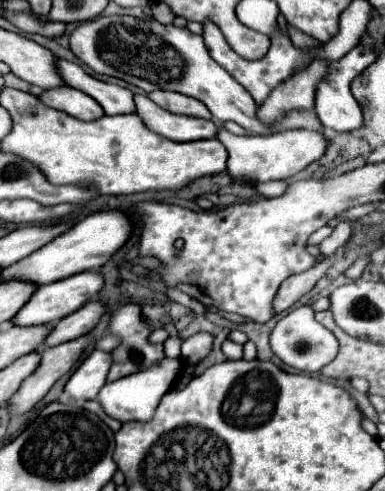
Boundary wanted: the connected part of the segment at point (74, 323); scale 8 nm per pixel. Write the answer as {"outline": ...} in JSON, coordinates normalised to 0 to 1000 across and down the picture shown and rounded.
{"outline":[[[234,613],[223,617],[213,629],[203,629],[197,637],[156,650],[135,678],[125,682],[119,699],[109,703],[109,711],[119,707],[140,707],[151,699],[171,699],[187,695],[197,686],[213,686],[223,678],[234,678],[265,650],[265,642],[275,637],[275,621],[265,613]]]}

